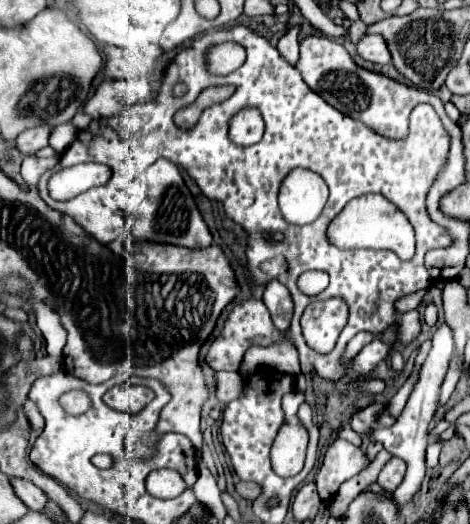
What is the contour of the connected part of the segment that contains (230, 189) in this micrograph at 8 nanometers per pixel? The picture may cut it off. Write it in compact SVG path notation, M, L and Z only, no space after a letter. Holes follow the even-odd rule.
M234 26L196 36L190 42L190 46L180 50L166 66L158 96L154 100L127 107L124 112L108 120L92 120L88 128L80 130L76 140L62 152L60 162L40 176L38 190L40 198L52 210L74 218L74 222L78 222L80 228L86 234L94 236L100 244L110 244L124 232L126 198L130 198L132 194L130 190L142 192L146 168L154 164L158 158L166 158L172 164L182 166L188 172L188 176L198 182L204 196L214 202L222 202L226 216L238 222L248 232L246 258L250 278L262 286L268 284L270 280L282 282L290 290L296 308L288 332L282 334L280 330L274 328L270 312L262 300L250 298L238 302L230 310L224 328L220 330L210 350L206 352L204 362L214 371L240 372L244 352L252 344L270 346L280 342L282 338L288 338L292 340L292 344L300 354L302 374L316 374L322 380L338 382L350 372L370 374L372 370L376 370L376 366L390 352L390 346L382 342L382 334L388 328L392 326L396 328L396 342L404 346L416 340L420 334L418 310L398 312L394 302L404 294L422 290L430 282L430 274L422 264L426 250L448 247L454 242L454 238L440 224L432 222L432 218L426 212L428 190L432 188L440 170L444 168L448 150L450 150L450 134L442 126L432 106L420 104L414 108L408 140L404 142L388 140L366 128L362 122L352 120L350 116L344 116L342 112L326 104L322 96L318 96L308 88L296 66L288 64L284 56L276 50L276 46L272 46L266 38L258 36L256 32L244 26ZM224 40L232 40L244 46L248 58L236 72L228 76L214 76L206 70L204 56L212 42L224 42ZM176 82L184 82L188 86L188 94L178 100L172 96L172 88ZM214 84L234 84L238 86L238 90L230 100L206 108L192 128L178 128L174 124L174 114L180 108L194 104L200 92ZM246 106L256 106L260 110L266 130L258 144L240 148L234 142L230 142L228 124L232 116ZM80 162L102 162L110 166L112 168L110 182L102 188L92 188L66 202L52 200L46 188L50 174L58 172L64 166ZM290 168L310 168L312 172L318 172L324 178L324 182L328 182L330 188L330 198L324 206L324 212L314 222L304 226L286 224L278 208L278 188L286 178L286 174L290 172ZM362 192L378 192L384 198L388 198L396 208L404 210L404 214L408 216L410 224L416 230L416 254L412 260L400 260L390 250L342 250L342 252L328 250L326 242L328 224L336 218L338 210L342 210L346 202L350 202L356 196L362 196ZM274 232L282 232L284 240L282 242L270 240ZM308 270L326 272L330 276L330 286L316 296L302 294L296 286L296 280L302 272ZM330 296L346 298L350 306L350 320L342 330L336 348L330 354L322 356L306 346L304 336L300 332L300 316L310 302L326 300ZM362 330L374 332L372 344L364 346L358 352L358 356L350 360L348 366L342 366L342 354L348 340Z

